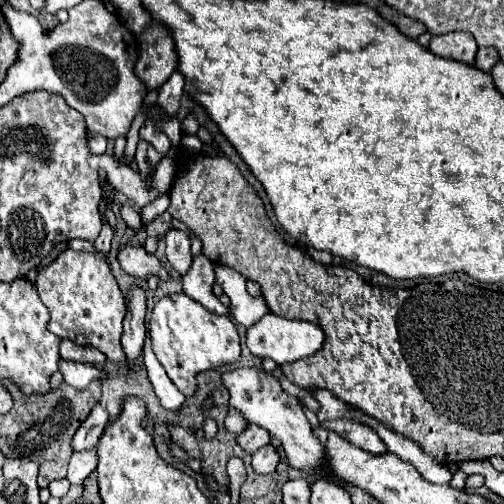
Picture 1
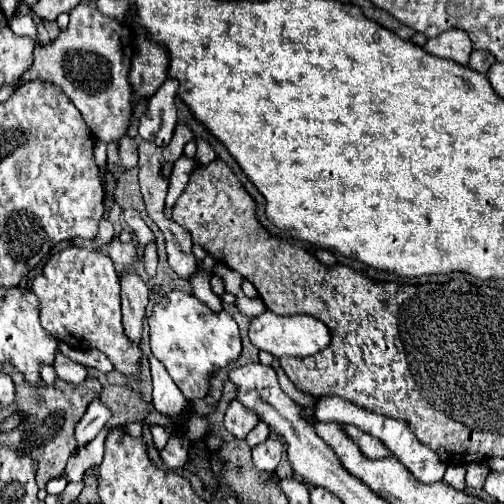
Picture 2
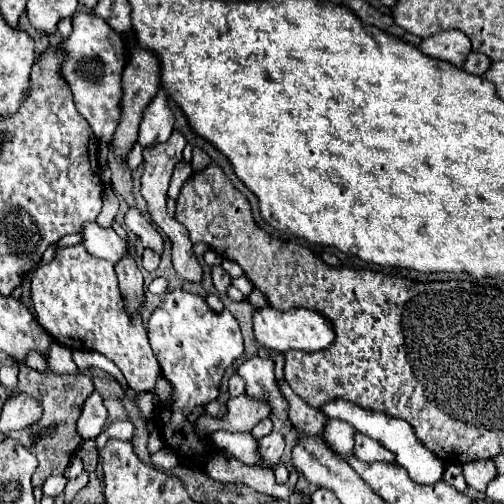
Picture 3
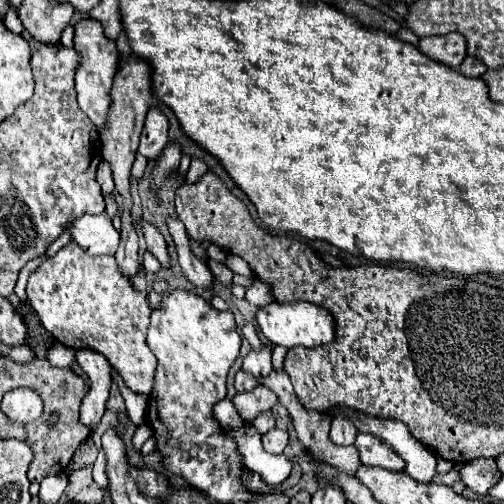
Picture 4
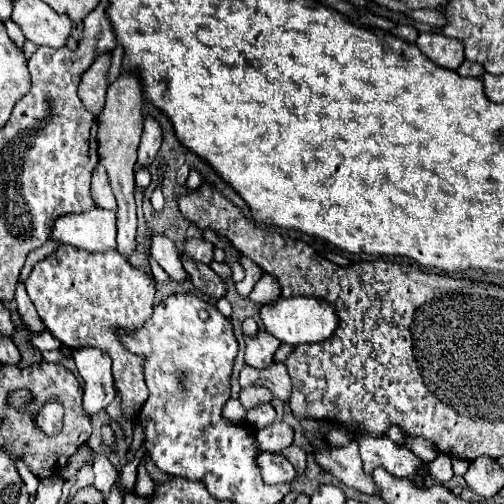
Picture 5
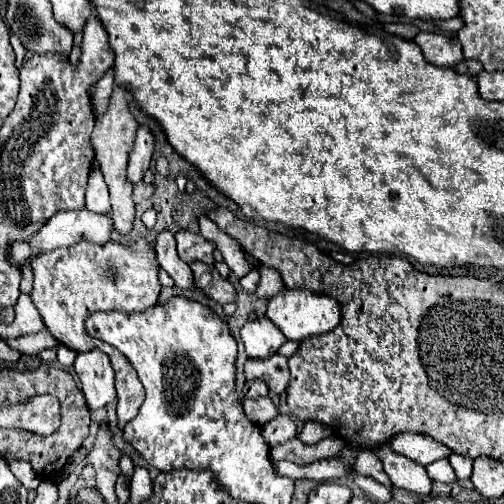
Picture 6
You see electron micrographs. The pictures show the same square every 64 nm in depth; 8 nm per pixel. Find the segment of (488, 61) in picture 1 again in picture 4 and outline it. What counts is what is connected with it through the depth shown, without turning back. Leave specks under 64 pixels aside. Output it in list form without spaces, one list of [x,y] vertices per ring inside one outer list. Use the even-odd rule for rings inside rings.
[[[468,56],[468,58],[462,62],[460,72],[462,72],[464,76],[480,78],[480,76],[486,72],[486,68],[484,68],[484,64],[480,64],[480,60],[472,60],[472,56]]]

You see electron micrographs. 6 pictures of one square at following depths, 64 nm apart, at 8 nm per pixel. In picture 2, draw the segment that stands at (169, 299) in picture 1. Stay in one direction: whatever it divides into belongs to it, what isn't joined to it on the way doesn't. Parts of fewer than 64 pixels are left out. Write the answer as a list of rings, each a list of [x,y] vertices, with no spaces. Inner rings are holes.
[[[178,290],[166,294],[154,306],[150,316],[150,346],[188,402],[206,398],[210,392],[210,376],[234,362],[242,352],[238,324],[226,310],[212,312],[196,296]]]

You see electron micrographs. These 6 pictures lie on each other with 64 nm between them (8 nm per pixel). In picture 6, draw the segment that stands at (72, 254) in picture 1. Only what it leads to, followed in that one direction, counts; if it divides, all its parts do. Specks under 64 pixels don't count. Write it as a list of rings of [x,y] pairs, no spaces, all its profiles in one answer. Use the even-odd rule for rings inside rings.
[[[138,238],[130,244],[120,240],[110,240],[106,244],[92,244],[88,240],[78,242],[76,246],[60,248],[56,252],[48,252],[48,256],[40,256],[32,260],[34,272],[34,290],[32,302],[38,308],[46,328],[50,334],[64,346],[84,352],[84,350],[100,350],[110,356],[112,368],[116,372],[116,400],[118,400],[118,428],[128,424],[140,404],[144,402],[144,388],[136,376],[132,364],[128,364],[126,356],[120,356],[116,348],[110,344],[102,344],[100,340],[90,338],[84,332],[86,312],[98,310],[124,310],[124,312],[140,312],[156,304],[160,296],[160,282],[158,282],[160,264],[156,260],[154,244],[148,238]]]

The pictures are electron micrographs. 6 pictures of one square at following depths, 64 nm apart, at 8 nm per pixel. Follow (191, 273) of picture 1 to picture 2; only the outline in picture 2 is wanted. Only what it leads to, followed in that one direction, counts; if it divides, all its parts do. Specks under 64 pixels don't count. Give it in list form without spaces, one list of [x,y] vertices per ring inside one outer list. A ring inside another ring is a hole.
[[[200,268],[200,272],[196,272],[196,276],[192,276],[190,282],[192,282],[196,298],[200,298],[214,312],[222,310],[222,300],[210,290],[210,274],[204,272],[204,268]]]

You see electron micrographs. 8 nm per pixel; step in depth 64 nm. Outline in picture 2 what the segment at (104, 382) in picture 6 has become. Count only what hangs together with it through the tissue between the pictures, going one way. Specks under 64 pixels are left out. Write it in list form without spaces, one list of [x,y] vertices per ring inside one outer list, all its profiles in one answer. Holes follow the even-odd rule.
[[[92,400],[88,404],[88,410],[80,418],[80,422],[76,424],[76,440],[78,440],[78,444],[86,446],[88,442],[92,442],[96,438],[96,434],[102,428],[106,428],[110,416],[112,416],[112,412],[100,400]]]

